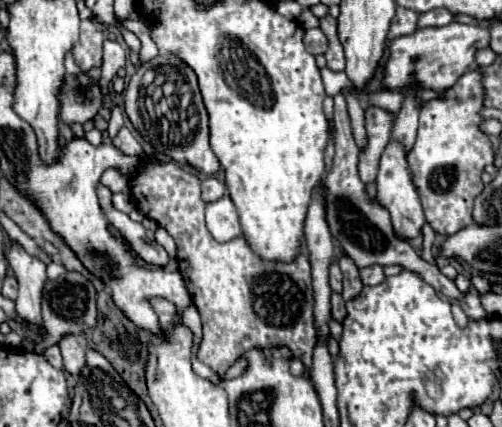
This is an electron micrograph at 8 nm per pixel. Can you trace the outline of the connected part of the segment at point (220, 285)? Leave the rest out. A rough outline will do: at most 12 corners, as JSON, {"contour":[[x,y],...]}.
{"contour":[[176,162],[130,178],[178,246],[218,378],[250,348],[316,346],[306,246],[260,260],[204,224],[202,180]]}

